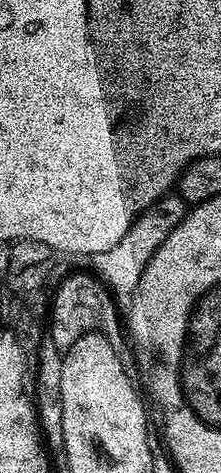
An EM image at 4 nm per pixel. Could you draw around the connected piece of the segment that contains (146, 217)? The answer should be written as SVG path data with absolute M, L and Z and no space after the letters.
M165 195L136 218L130 231L126 231L126 235L122 235L122 239L118 239L118 243L114 243L114 247L110 247L110 251L102 251L91 258L93 265L91 268L94 270L95 276L107 285L108 292L112 294L113 298L131 298L142 279L142 271L146 271L154 251L158 251L158 247L162 247L166 235L170 235L170 231L174 231L174 227L178 227L178 223L182 223L185 212L186 203L179 195Z

